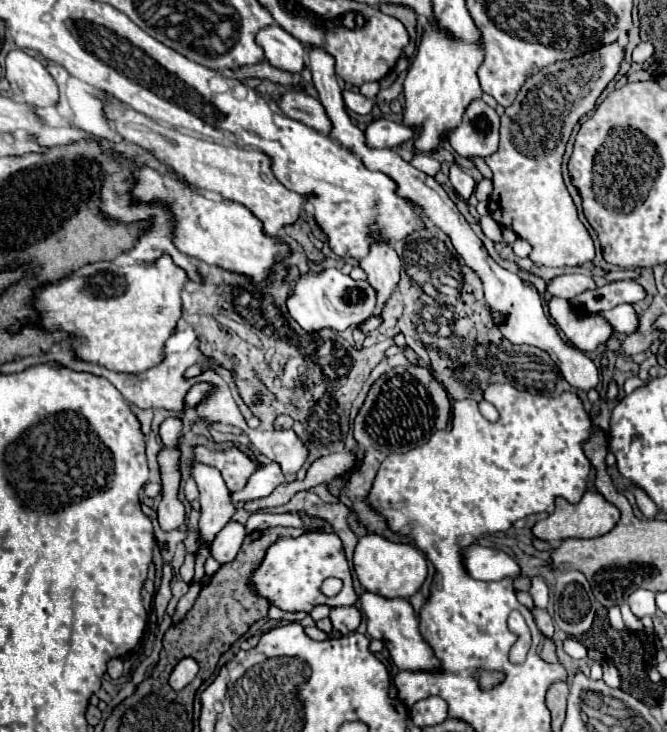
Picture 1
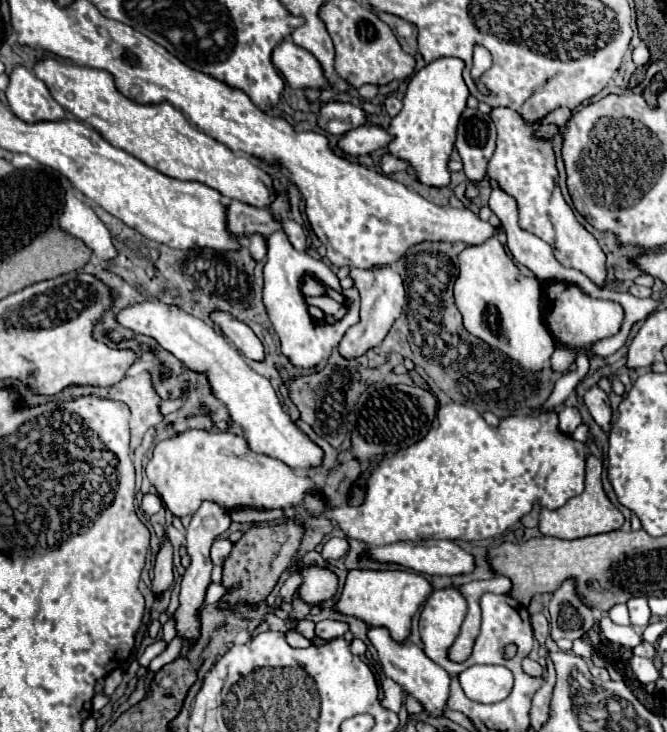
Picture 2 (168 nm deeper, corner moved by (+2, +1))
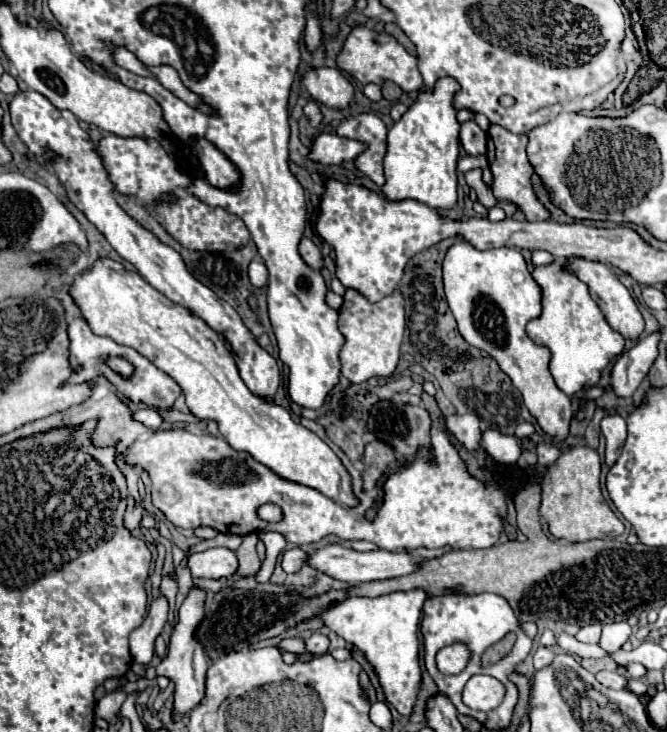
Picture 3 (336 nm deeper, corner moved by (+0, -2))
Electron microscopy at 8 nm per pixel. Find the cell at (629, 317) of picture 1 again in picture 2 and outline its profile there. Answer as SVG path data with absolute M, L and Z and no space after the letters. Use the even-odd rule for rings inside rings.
M551 280L543 284L541 290L543 318L549 334L555 340L555 352L551 356L553 372L567 372L579 354L587 354L593 358L591 346L603 338L615 336L623 324L623 308L611 300L599 300L587 296L577 284L569 284L563 280Z

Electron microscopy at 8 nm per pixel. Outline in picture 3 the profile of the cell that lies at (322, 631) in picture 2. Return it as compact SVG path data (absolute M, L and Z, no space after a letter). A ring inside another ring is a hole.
M313 633L307 641L305 641L305 645L307 645L307 651L309 653L313 653L313 655L323 655L323 653L327 653L329 651L329 637L325 635L325 633Z

